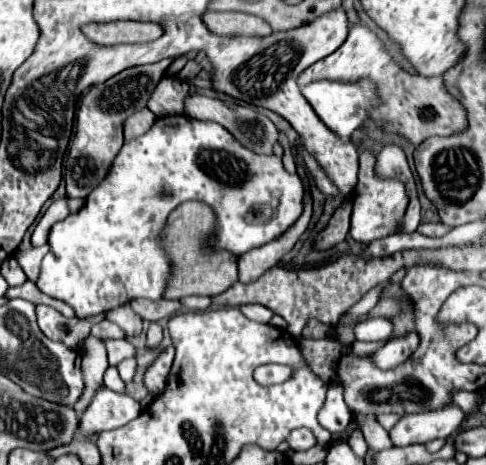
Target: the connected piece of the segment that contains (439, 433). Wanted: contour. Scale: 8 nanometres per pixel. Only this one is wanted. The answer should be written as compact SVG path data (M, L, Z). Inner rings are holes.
M454 403L434 411L404 415L390 431L390 439L396 447L404 447L412 443L428 443L438 437L446 439L460 427L462 419L464 419L464 411ZM428 435L434 435L434 437L428 437Z

